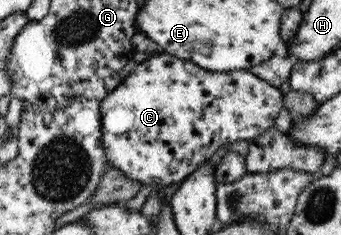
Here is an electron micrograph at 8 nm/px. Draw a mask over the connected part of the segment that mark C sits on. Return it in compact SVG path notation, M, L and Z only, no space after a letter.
M160 52L151 55L149 58L132 64L124 75L124 81L120 83L112 92L107 94L100 103L102 143L104 143L106 157L113 168L120 169L127 177L136 179L142 185L157 181L159 185L169 185L169 183L178 183L191 175L200 165L211 160L213 154L221 147L231 145L236 141L247 141L259 137L265 130L274 128L274 122L283 109L283 94L280 88L269 84L267 80L257 77L249 70L235 70L230 72L214 72L197 65L191 61L182 60L174 55Z

